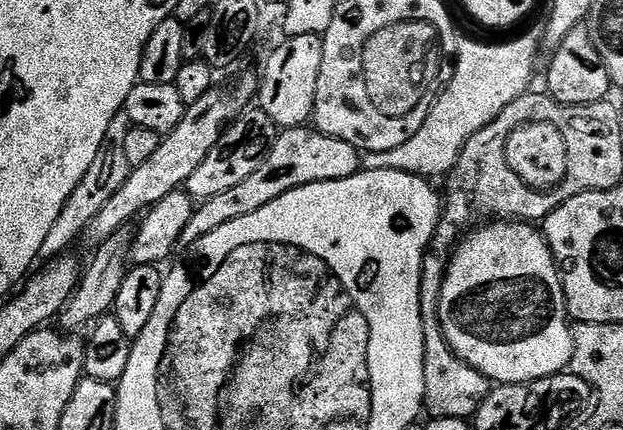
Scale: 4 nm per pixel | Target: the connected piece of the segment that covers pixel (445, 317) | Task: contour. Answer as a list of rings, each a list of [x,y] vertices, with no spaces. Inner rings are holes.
[[[491,221],[485,225],[479,225],[463,238],[462,242],[454,249],[454,255],[450,258],[450,264],[444,277],[444,285],[440,293],[440,305],[438,316],[444,337],[450,348],[472,369],[484,373],[484,377],[490,379],[491,384],[504,383],[531,383],[537,379],[547,379],[550,375],[561,375],[570,366],[570,358],[574,352],[574,332],[571,320],[566,314],[566,298],[562,288],[562,276],[558,274],[558,264],[554,261],[554,254],[546,243],[546,236],[537,226],[526,221]]]

